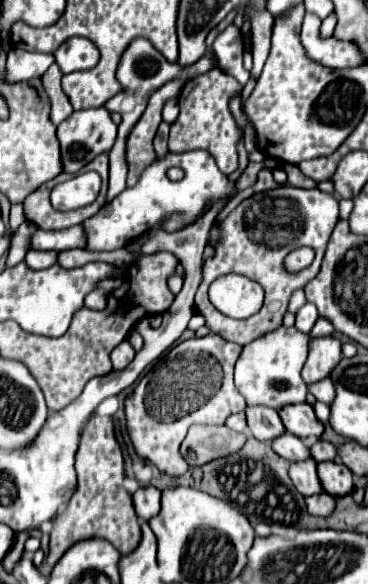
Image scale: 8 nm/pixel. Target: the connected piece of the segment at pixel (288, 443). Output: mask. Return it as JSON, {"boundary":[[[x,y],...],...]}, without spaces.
{"boundary":[[[282,433],[282,437],[276,437],[272,441],[272,449],[288,461],[304,461],[310,457],[310,449],[306,447],[306,443],[292,433]]]}

